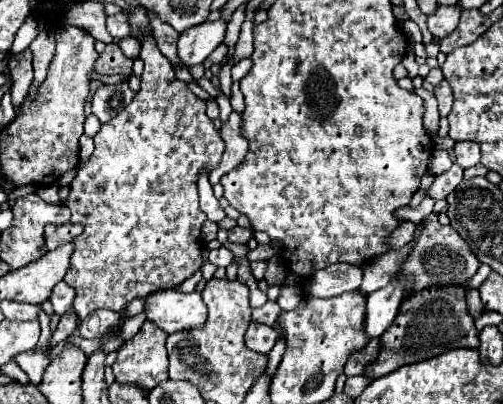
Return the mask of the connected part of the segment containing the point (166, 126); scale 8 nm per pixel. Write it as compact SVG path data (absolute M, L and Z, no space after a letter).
M142 28L140 40L142 40L140 58L144 60L144 72L142 72L140 90L136 92L134 100L118 116L114 116L114 120L110 120L110 122L100 126L98 134L94 136L96 148L92 152L92 156L78 168L78 172L76 172L72 184L70 184L70 194L68 194L68 200L66 200L66 206L72 210L70 222L84 226L84 232L72 242L74 244L74 252L70 256L70 268L68 268L66 276L64 276L64 282L76 290L74 312L78 314L78 320L84 320L86 316L96 312L98 308L110 308L110 310L122 312L134 298L142 298L142 296L148 296L148 294L158 292L158 290L174 288L174 286L182 284L186 278L190 278L202 266L202 226L206 222L206 214L198 206L198 176L200 176L202 168L212 172L218 166L220 154L224 150L224 140L222 140L220 132L214 128L212 120L206 116L206 104L188 90L186 82L182 82L182 80L178 80L174 76L170 60L166 60L166 56L158 50L152 34L148 34Z

